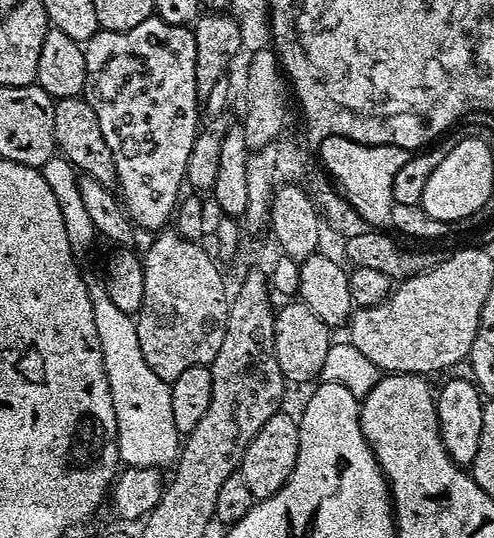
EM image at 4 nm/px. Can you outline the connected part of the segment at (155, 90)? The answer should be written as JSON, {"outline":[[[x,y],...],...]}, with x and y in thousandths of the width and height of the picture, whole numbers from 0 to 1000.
{"outline":[[[304,32],[298,39],[281,39],[273,54],[255,58],[215,58],[198,54],[184,71],[168,82],[172,97],[172,167],[168,180],[192,203],[192,217],[200,217],[200,240],[209,240],[209,262],[217,277],[225,277],[229,305],[237,316],[235,346],[241,353],[241,370],[249,379],[251,390],[263,409],[283,428],[302,429],[300,433],[318,433],[344,413],[346,401],[356,394],[358,379],[368,368],[370,342],[374,340],[374,316],[379,314],[379,292],[387,292],[387,277],[395,270],[395,255],[403,242],[399,229],[399,206],[403,214],[403,186],[399,167],[395,165],[395,69],[381,48],[356,50],[338,39],[316,32]]]}

